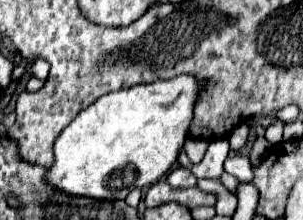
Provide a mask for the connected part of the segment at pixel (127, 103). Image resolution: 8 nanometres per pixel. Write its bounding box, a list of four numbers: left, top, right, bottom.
[43,75,199,201]

